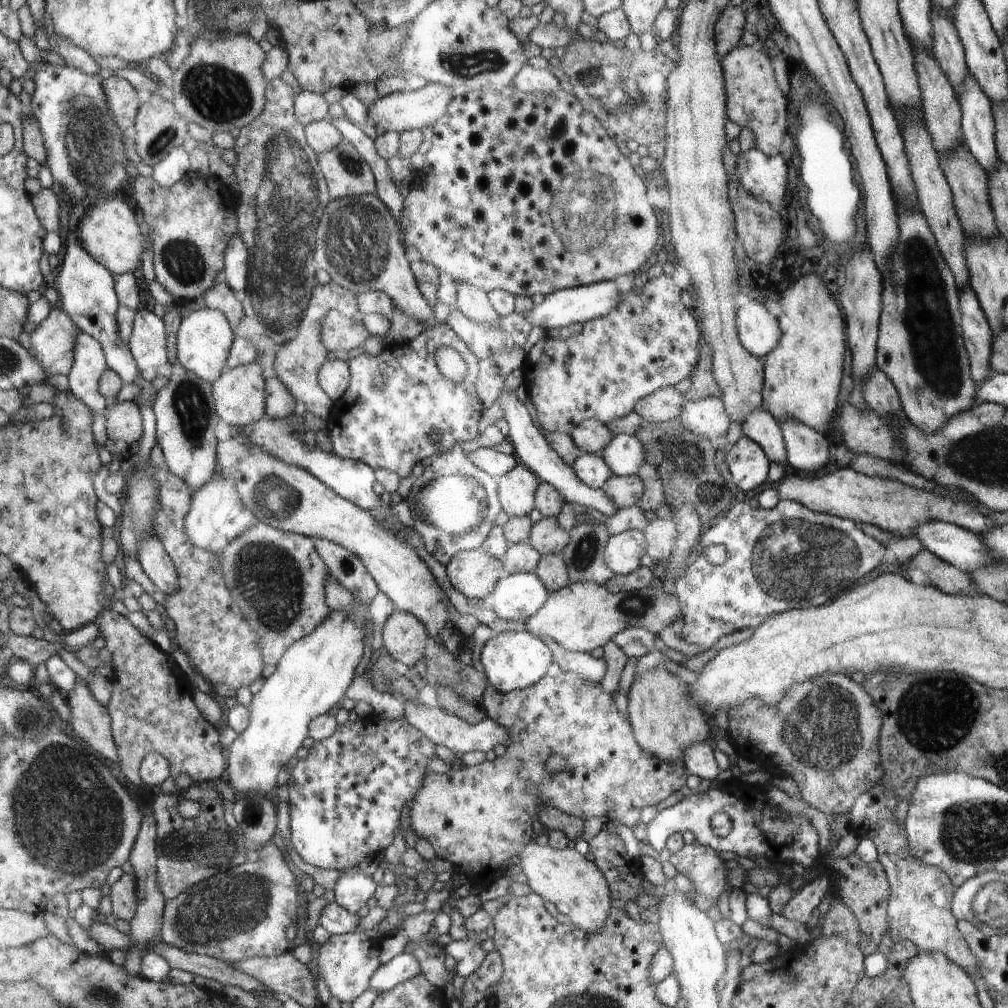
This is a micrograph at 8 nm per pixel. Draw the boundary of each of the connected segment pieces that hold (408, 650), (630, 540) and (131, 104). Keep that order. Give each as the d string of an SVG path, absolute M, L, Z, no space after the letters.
M395 610L382 630L384 651L390 659L411 666L418 660L420 652L426 650L426 630L414 618L414 614Z
M634 529L612 535L604 549L606 566L614 575L629 575L640 565L640 558L645 554L645 535Z
M111 73L105 75L104 88L110 100L110 110L118 124L122 126L122 132L126 134L136 124L136 116L140 112L138 104L140 93L130 80Z

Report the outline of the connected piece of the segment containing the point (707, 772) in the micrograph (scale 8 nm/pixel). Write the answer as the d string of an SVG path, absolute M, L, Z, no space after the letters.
M709 742L706 744L692 744L692 746L686 747L684 754L682 754L685 769L691 775L715 783L721 770L718 768L714 751L714 745Z

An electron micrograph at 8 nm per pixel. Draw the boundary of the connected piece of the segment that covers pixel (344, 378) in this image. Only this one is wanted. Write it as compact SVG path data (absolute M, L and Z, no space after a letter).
M342 359L327 360L318 370L317 380L326 396L335 401L347 391L348 384L352 382L352 373L348 372L348 364Z

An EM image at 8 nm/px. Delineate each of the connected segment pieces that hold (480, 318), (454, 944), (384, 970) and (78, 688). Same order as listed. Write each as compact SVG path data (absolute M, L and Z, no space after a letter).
M464 282L458 284L456 290L457 299L454 308L466 316L470 322L492 324L492 326L500 323L499 314L492 308L487 292Z
M477 939L452 941L445 946L445 954L456 961L456 972L464 977L472 976L486 958L486 951Z
M404 952L378 967L378 970L370 978L370 988L374 988L378 994L388 992L418 974L421 974L418 960L412 954Z
M78 677L74 690L64 695L71 708L71 724L78 736L88 742L98 754L120 766L120 750L116 744L108 706L94 697L83 677Z

